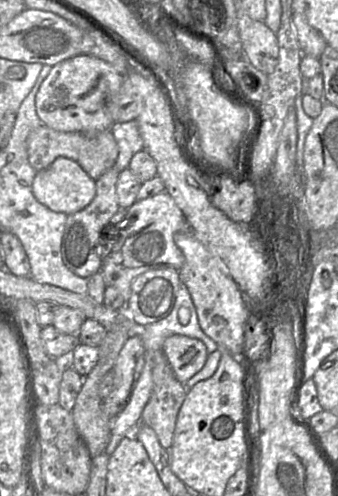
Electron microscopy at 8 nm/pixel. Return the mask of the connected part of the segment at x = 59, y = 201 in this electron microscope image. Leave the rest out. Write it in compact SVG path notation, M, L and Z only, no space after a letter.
M58 157L49 167L37 172L32 183L32 192L37 201L48 209L69 215L84 209L92 202L96 195L96 182L77 162Z

